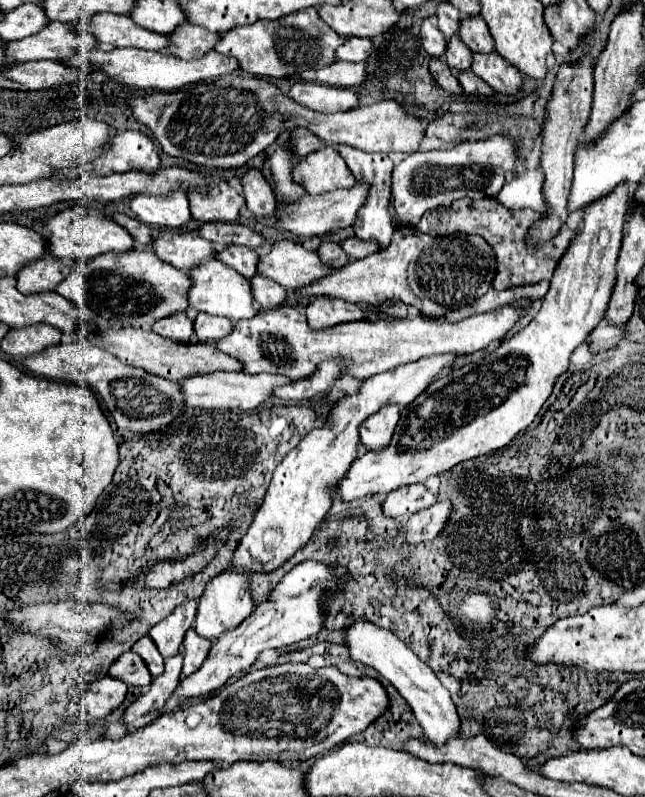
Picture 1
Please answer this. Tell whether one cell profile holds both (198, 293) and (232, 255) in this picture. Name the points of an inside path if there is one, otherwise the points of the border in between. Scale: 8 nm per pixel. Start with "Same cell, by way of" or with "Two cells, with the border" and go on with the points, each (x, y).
Two cells, with the border (214, 257), (228, 265), (228, 267), (240, 272), (249, 280)

